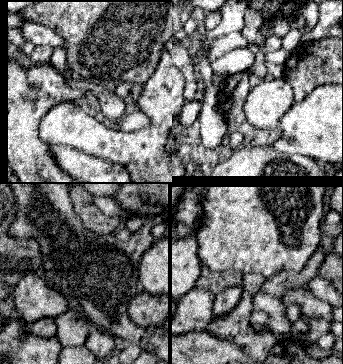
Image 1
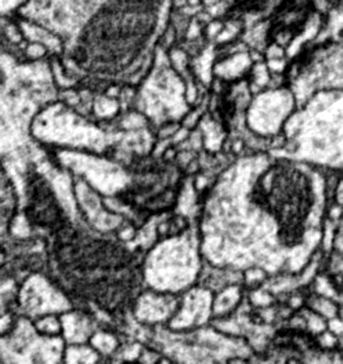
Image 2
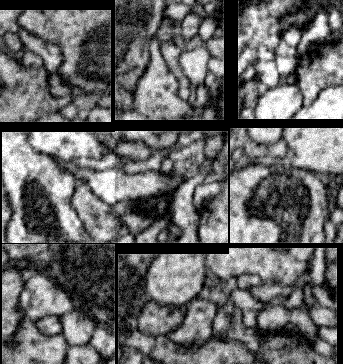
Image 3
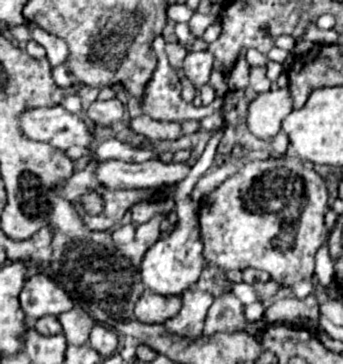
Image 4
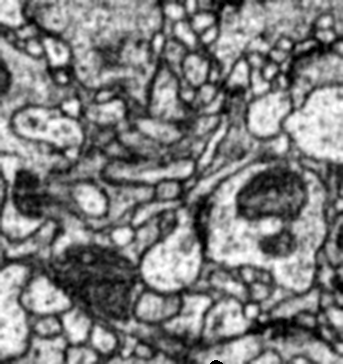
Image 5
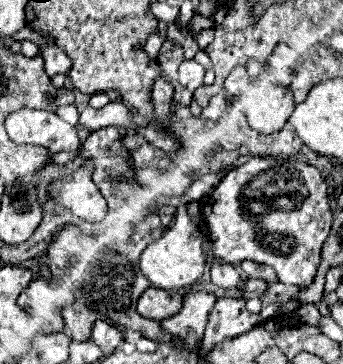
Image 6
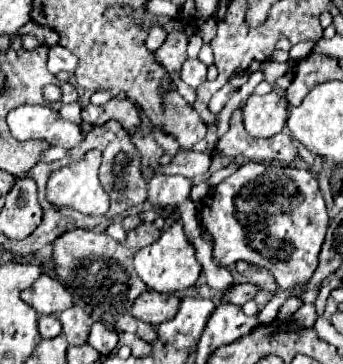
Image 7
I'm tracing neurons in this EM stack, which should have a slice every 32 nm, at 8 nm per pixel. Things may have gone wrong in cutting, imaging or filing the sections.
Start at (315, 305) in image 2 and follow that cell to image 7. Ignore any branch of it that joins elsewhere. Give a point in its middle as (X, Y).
(342, 323)

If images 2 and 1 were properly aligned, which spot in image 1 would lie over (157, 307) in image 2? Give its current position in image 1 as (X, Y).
(153, 309)

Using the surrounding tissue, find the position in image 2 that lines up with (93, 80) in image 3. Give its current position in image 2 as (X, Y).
(96, 71)

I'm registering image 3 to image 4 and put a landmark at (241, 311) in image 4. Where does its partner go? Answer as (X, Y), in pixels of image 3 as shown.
(235, 316)

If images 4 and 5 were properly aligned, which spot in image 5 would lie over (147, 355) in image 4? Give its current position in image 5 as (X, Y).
(147, 355)

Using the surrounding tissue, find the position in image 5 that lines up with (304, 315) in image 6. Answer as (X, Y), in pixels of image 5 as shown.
(301, 319)

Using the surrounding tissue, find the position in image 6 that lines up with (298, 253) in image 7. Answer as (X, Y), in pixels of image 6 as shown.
(301, 249)

